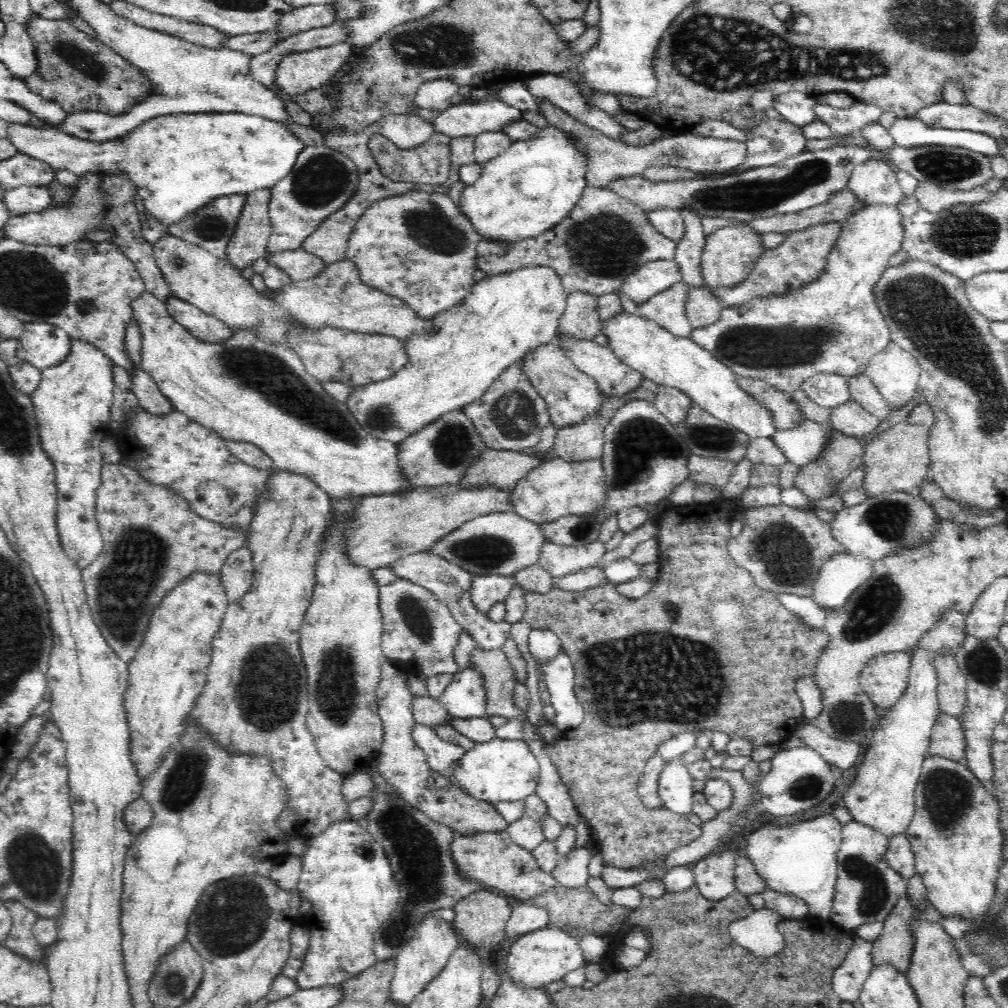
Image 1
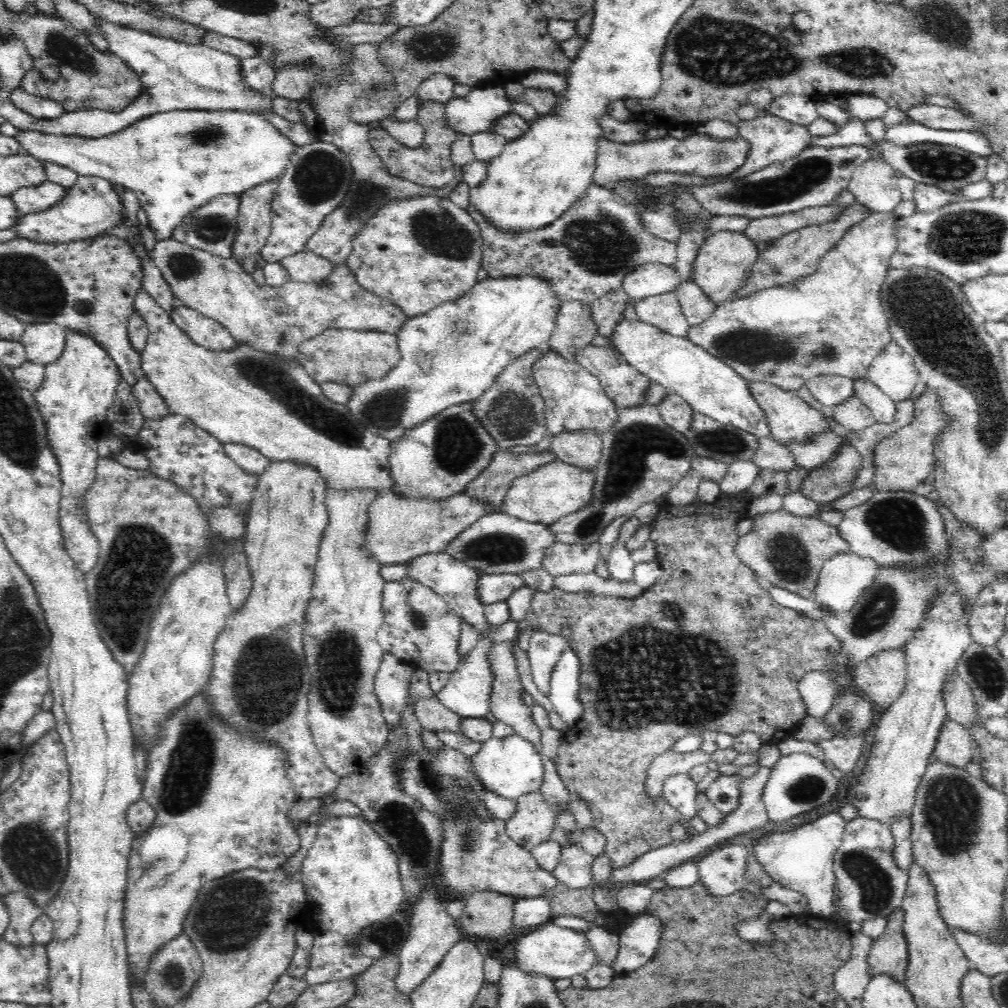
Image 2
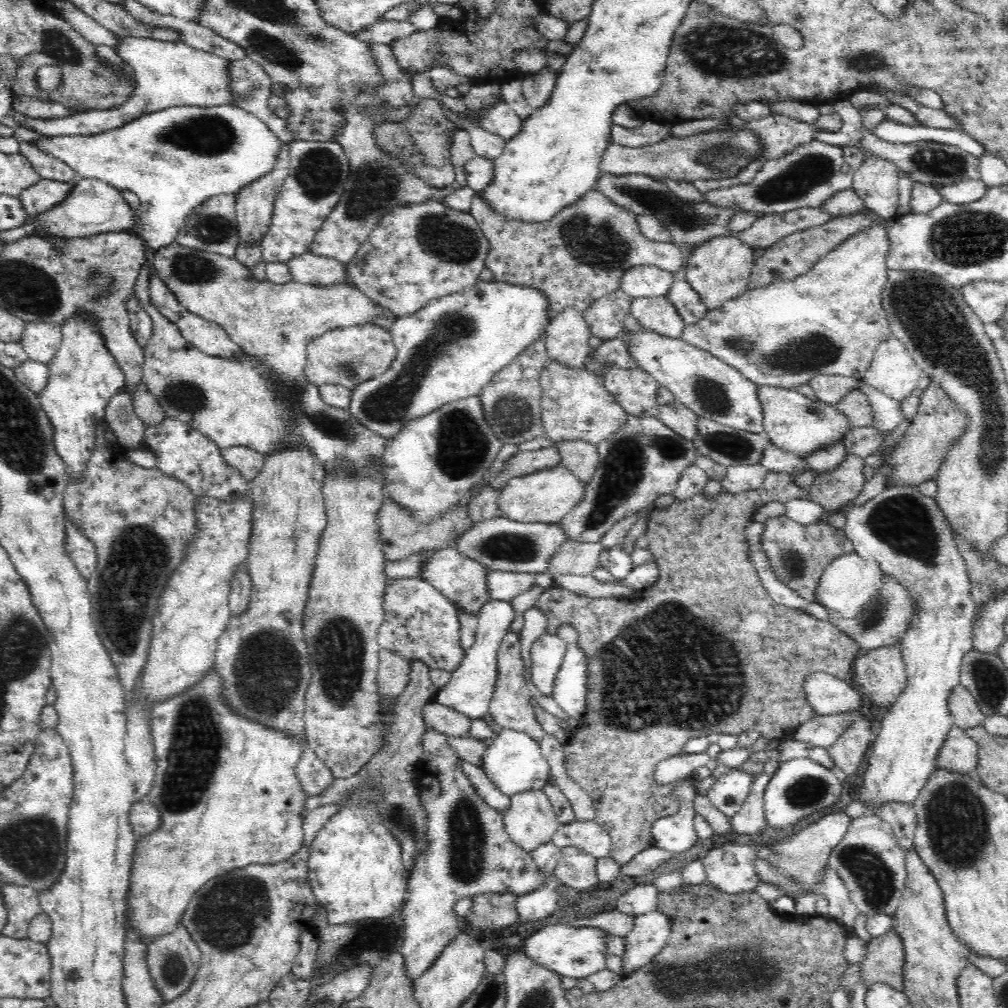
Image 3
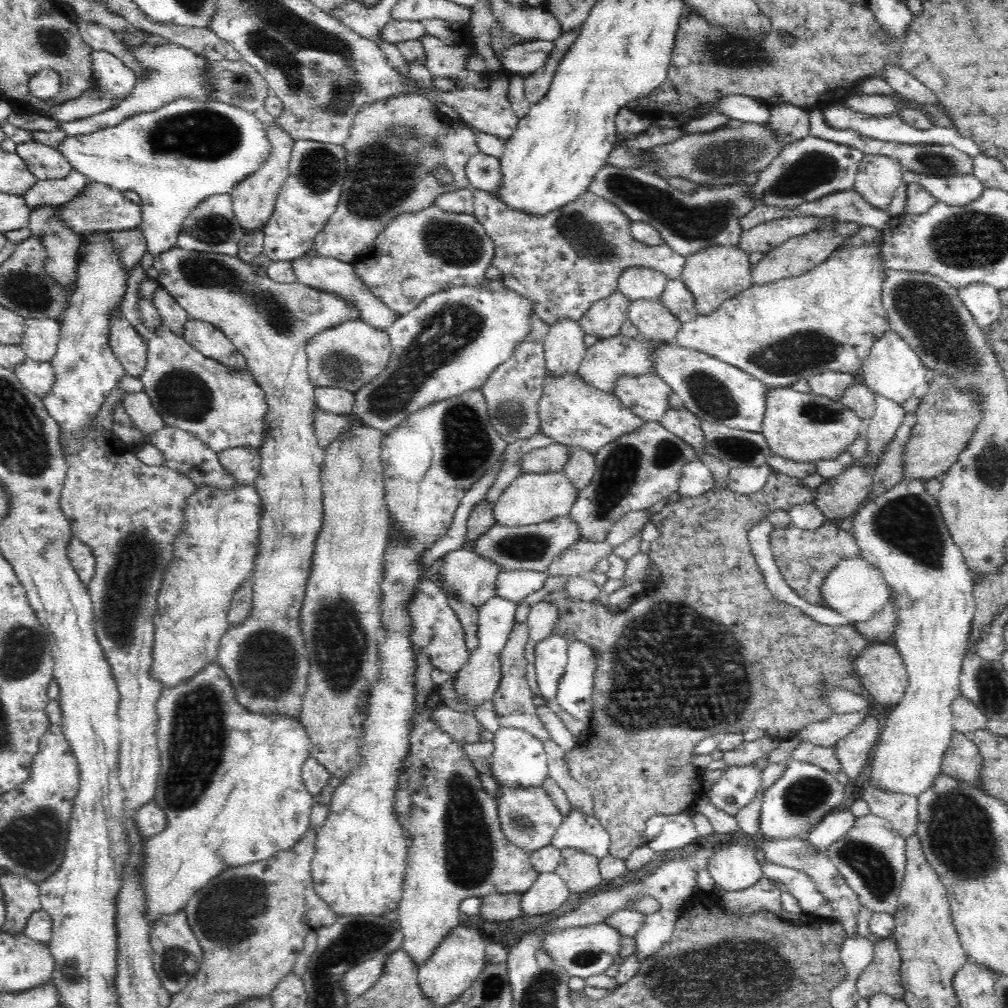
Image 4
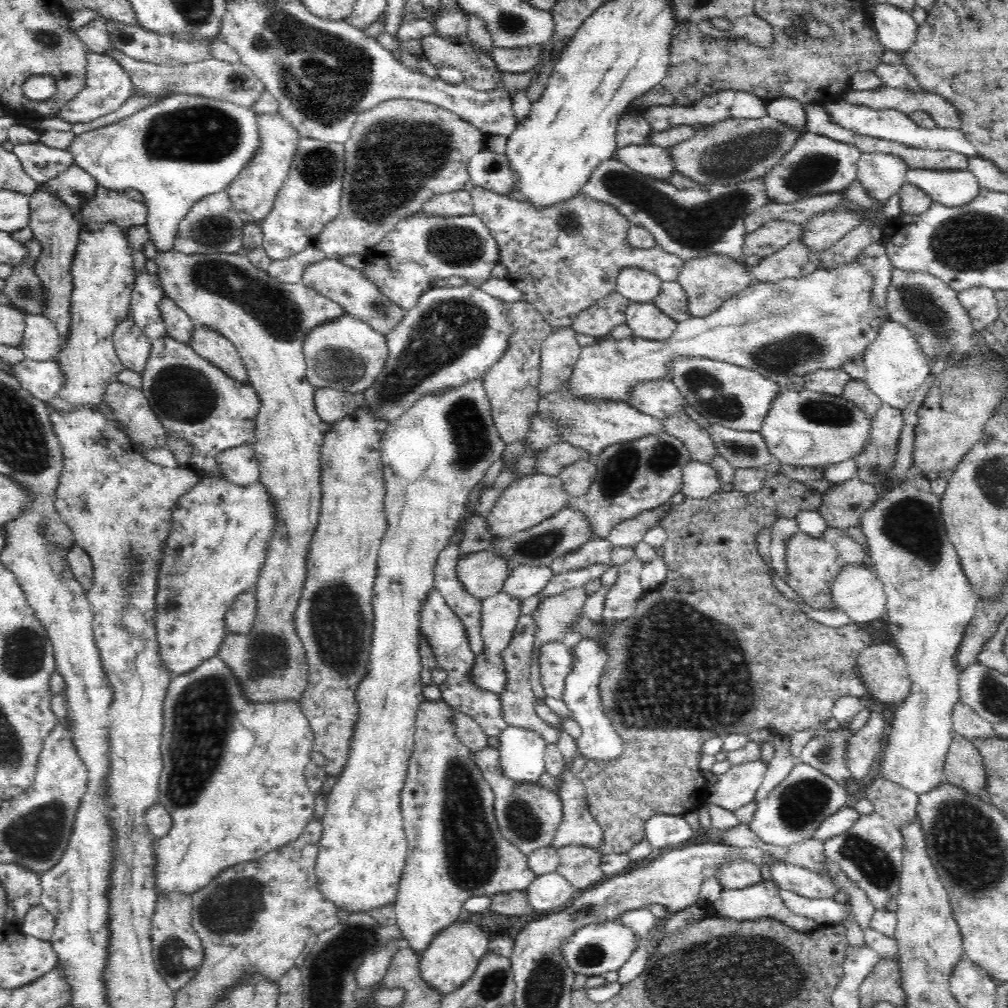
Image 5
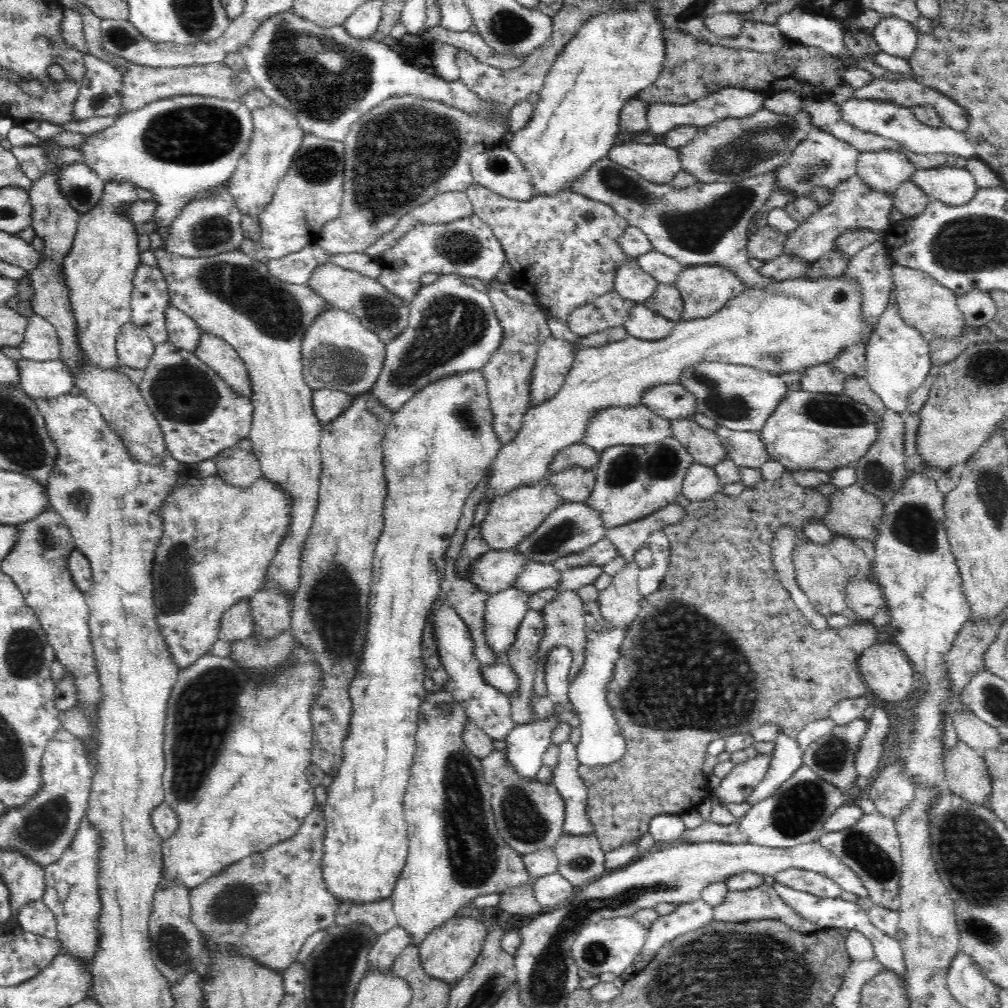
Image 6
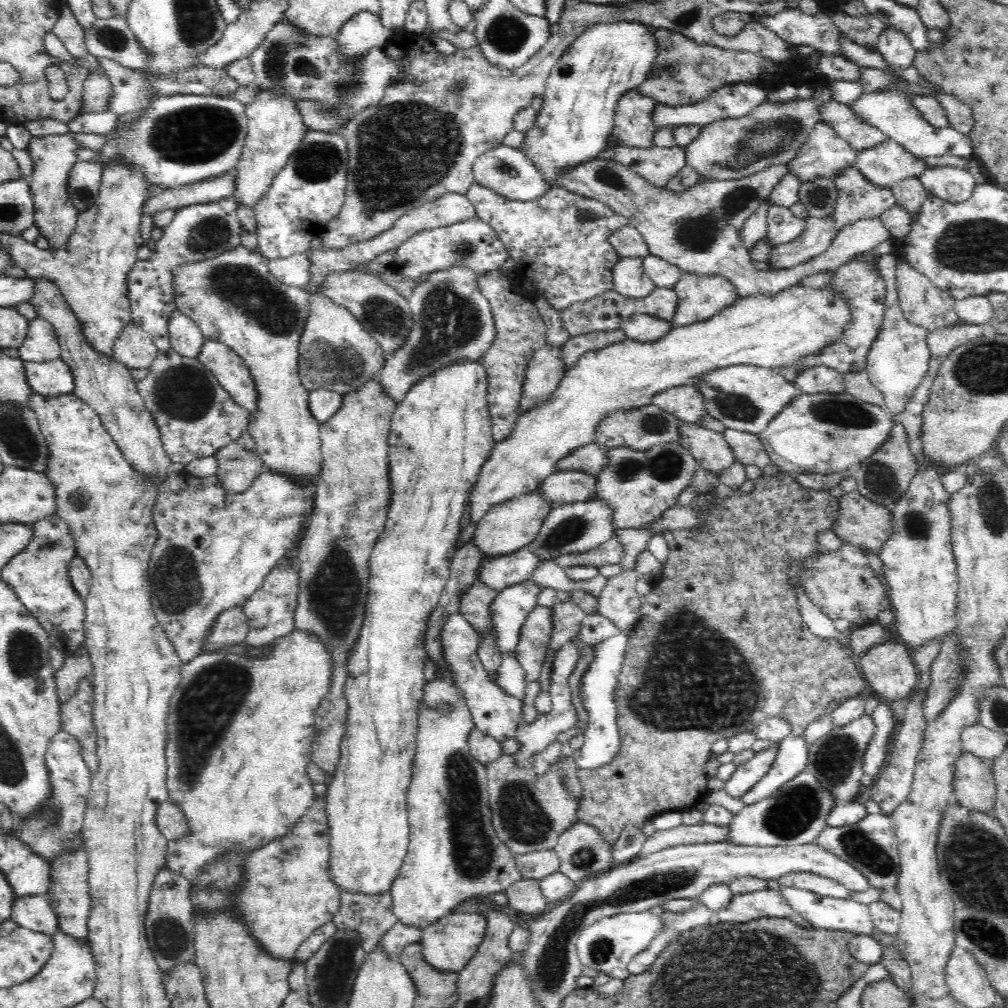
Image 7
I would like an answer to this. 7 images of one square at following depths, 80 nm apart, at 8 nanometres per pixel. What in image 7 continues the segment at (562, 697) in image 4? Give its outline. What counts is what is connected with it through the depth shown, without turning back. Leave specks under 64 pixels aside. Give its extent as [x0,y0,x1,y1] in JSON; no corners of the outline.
[574,631,628,770]

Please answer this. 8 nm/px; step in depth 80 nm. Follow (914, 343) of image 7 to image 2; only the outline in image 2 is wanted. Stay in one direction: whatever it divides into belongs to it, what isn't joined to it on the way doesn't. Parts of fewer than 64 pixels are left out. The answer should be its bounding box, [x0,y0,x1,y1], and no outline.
[865,340,919,403]

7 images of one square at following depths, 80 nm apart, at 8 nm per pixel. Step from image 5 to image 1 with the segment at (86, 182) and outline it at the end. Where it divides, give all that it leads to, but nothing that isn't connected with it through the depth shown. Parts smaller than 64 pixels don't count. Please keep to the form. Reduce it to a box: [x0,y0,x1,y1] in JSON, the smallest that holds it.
[1,186,49,216]

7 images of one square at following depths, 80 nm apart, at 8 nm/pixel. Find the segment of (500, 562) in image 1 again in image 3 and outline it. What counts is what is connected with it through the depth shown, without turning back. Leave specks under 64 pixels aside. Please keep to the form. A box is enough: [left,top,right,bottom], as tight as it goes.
[455,515,566,573]

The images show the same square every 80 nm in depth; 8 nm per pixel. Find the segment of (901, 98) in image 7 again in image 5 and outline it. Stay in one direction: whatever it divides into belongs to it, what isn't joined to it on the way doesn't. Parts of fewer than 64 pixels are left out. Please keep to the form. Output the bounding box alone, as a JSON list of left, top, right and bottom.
[825,98,977,157]

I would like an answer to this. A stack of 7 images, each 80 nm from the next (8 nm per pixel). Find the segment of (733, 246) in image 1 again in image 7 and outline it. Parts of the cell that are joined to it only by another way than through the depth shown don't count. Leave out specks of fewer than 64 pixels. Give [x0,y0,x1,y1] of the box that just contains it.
[674,272,741,328]

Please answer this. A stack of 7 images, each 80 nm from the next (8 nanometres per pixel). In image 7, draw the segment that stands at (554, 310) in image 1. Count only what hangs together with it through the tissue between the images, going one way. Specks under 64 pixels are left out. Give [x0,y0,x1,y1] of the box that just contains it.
[379,269,497,405]

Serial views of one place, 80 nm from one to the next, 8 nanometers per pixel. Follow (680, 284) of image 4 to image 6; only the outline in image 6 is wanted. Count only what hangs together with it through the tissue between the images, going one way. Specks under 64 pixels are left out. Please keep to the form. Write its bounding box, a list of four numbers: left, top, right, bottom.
[646,283,684,324]

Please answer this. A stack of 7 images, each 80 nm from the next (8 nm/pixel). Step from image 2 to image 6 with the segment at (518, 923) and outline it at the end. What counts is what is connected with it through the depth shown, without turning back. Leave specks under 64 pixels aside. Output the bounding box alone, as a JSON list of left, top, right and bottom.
[532,873,577,909]

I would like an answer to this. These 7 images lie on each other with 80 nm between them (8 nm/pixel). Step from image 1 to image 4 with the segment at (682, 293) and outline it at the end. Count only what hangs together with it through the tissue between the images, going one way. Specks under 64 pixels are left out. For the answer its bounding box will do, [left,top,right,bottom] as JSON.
[627,299,683,341]

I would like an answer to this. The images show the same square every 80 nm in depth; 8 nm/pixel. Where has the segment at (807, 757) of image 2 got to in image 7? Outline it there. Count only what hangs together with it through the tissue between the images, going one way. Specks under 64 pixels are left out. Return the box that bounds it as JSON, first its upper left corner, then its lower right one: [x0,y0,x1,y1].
[728,769,837,847]

